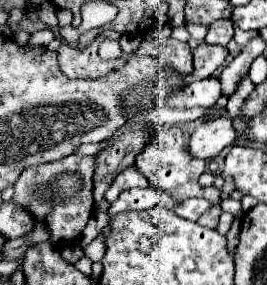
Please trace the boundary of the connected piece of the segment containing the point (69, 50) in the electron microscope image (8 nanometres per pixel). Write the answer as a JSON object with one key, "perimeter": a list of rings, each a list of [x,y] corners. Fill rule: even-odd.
{"perimeter":[[[99,38],[93,44],[89,44],[87,48],[73,48],[67,42],[63,42],[63,46],[59,48],[61,72],[69,78],[97,80],[97,78],[103,78],[109,72],[115,72],[127,64],[125,58],[113,60],[113,62],[103,62],[97,56],[97,48],[99,48]]]}

